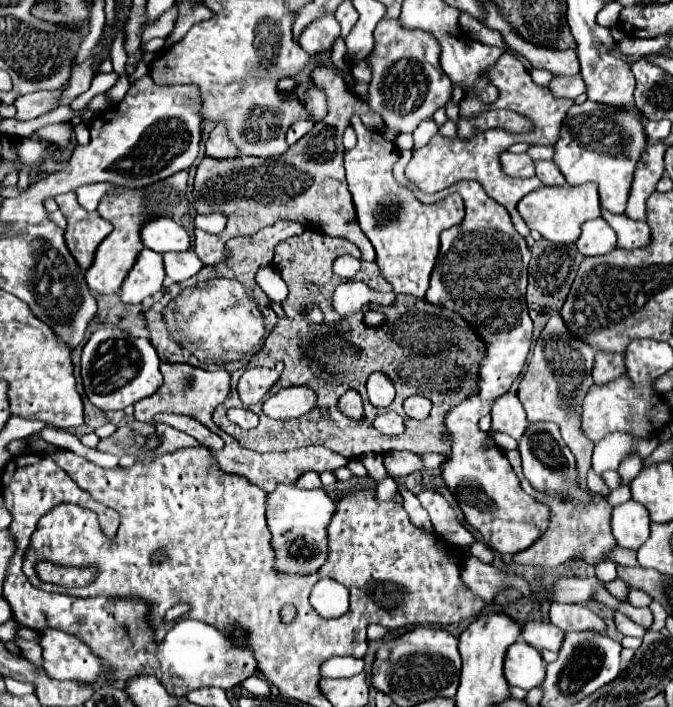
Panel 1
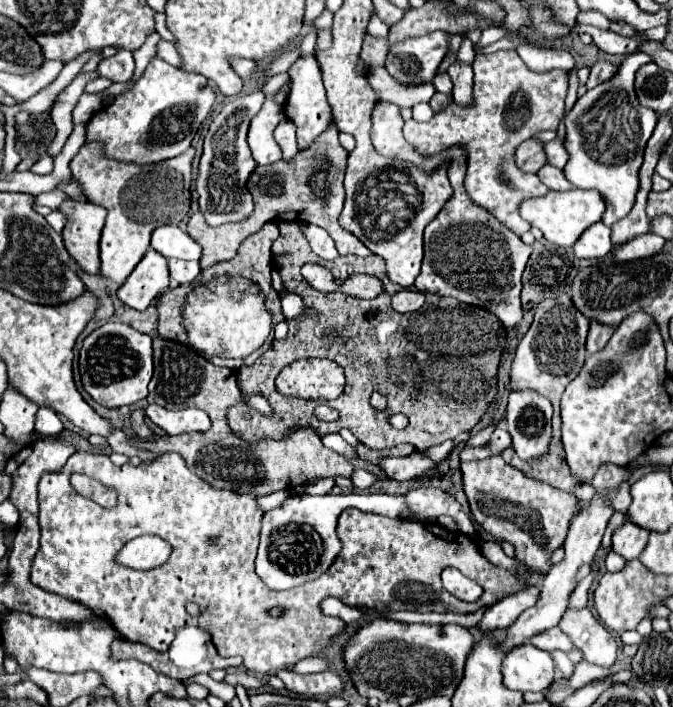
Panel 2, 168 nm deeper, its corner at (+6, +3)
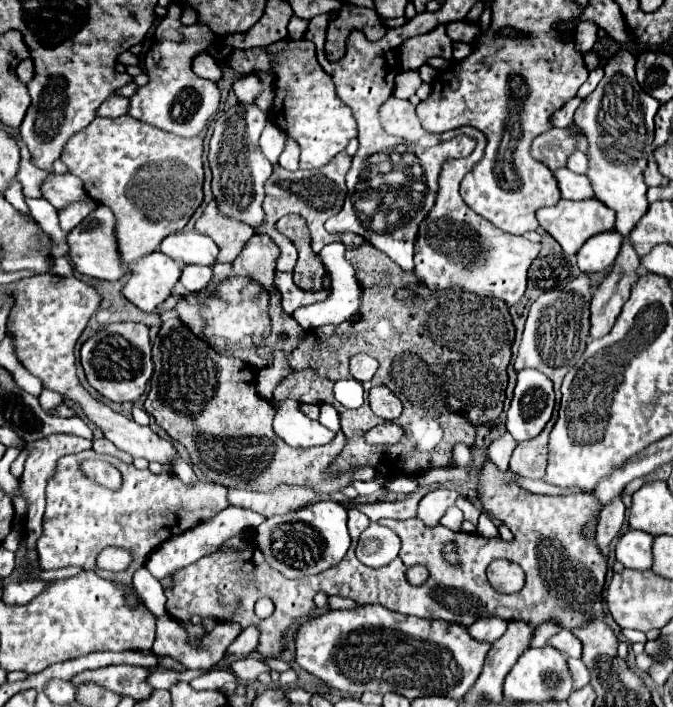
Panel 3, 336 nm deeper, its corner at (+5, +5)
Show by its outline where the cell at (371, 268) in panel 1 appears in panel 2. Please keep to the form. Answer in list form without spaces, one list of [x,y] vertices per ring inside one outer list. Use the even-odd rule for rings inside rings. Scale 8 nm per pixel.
[[[279,222],[279,238],[273,242],[273,254],[283,256],[279,272],[285,280],[285,286],[299,294],[305,304],[313,310],[313,314],[307,314],[303,318],[297,320],[289,320],[289,334],[287,340],[283,342],[273,342],[271,348],[251,366],[243,366],[239,368],[239,388],[245,394],[263,394],[271,406],[273,406],[273,416],[265,418],[261,414],[257,414],[255,410],[229,410],[229,426],[233,428],[233,432],[237,432],[243,440],[247,442],[259,442],[263,438],[275,438],[275,440],[283,440],[285,434],[289,434],[291,428],[297,426],[315,426],[317,434],[333,434],[339,432],[341,428],[349,428],[353,432],[353,436],[373,448],[391,448],[397,446],[401,442],[413,444],[417,450],[427,450],[431,446],[437,446],[445,440],[451,440],[467,430],[471,430],[481,416],[487,412],[489,404],[495,400],[497,394],[497,368],[499,368],[499,360],[503,354],[503,344],[507,338],[505,328],[501,326],[499,318],[485,310],[485,308],[477,308],[477,306],[461,306],[461,302],[457,302],[455,298],[443,298],[437,294],[427,294],[427,302],[423,304],[421,310],[417,310],[415,314],[399,314],[391,308],[391,296],[399,290],[397,284],[389,282],[387,274],[385,274],[385,262],[381,258],[377,258],[375,254],[369,254],[367,258],[361,256],[337,256],[333,262],[321,260],[309,246],[305,234],[301,232],[301,228],[293,222]],[[313,262],[313,264],[321,264],[327,270],[333,272],[335,282],[341,286],[349,276],[353,274],[371,274],[375,278],[379,278],[383,282],[383,292],[373,298],[373,300],[361,300],[355,296],[349,296],[345,292],[331,292],[331,294],[323,294],[313,290],[301,276],[301,266]],[[449,300],[449,304],[447,304]],[[329,330],[337,330],[337,336],[329,336]],[[299,358],[329,358],[333,362],[337,362],[347,376],[347,384],[345,390],[339,398],[325,402],[327,406],[335,408],[339,412],[339,418],[335,422],[319,422],[313,414],[317,402],[313,400],[301,400],[301,398],[289,398],[277,392],[275,388],[275,378],[277,374],[291,364],[293,360]],[[379,390],[381,394],[385,394],[389,398],[389,408],[383,412],[377,412],[369,406],[369,392]],[[389,414],[405,414],[409,418],[409,426],[403,430],[393,430],[389,424]]]

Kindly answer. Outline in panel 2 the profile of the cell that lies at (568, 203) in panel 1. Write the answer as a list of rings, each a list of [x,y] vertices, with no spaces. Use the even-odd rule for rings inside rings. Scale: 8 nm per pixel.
[[[573,188],[569,192],[549,192],[543,198],[531,198],[521,204],[521,216],[535,228],[543,232],[543,236],[555,244],[555,246],[573,246],[579,236],[595,222],[603,218],[605,212],[605,202],[597,190],[579,190]]]

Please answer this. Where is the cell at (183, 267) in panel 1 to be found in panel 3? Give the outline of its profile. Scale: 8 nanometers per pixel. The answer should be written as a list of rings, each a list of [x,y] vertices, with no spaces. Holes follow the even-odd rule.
[[[188,264],[182,270],[180,282],[188,292],[198,292],[208,286],[212,278],[212,268],[210,266],[200,266],[200,264]]]

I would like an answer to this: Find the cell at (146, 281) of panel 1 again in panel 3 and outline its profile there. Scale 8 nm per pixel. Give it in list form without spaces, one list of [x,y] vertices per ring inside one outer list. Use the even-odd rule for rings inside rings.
[[[156,250],[130,266],[130,280],[122,288],[122,294],[140,310],[152,312],[172,294],[180,272],[182,264]]]

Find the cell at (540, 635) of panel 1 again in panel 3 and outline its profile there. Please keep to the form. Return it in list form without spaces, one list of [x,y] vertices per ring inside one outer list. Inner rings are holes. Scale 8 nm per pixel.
[[[562,628],[558,634],[554,634],[554,636],[548,640],[548,644],[554,646],[556,650],[560,650],[560,652],[572,656],[572,658],[580,658],[580,654],[582,654],[582,644],[580,644],[580,640],[578,640],[570,630],[566,630],[566,628]]]

